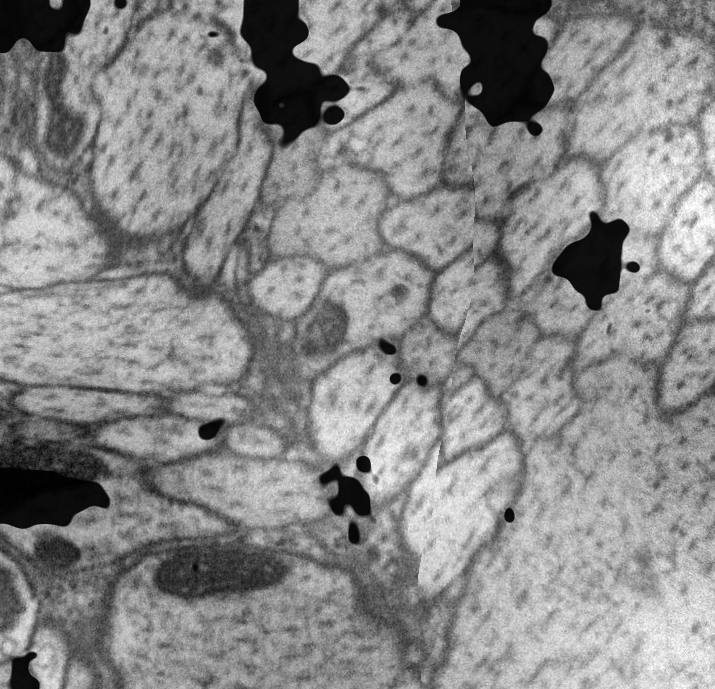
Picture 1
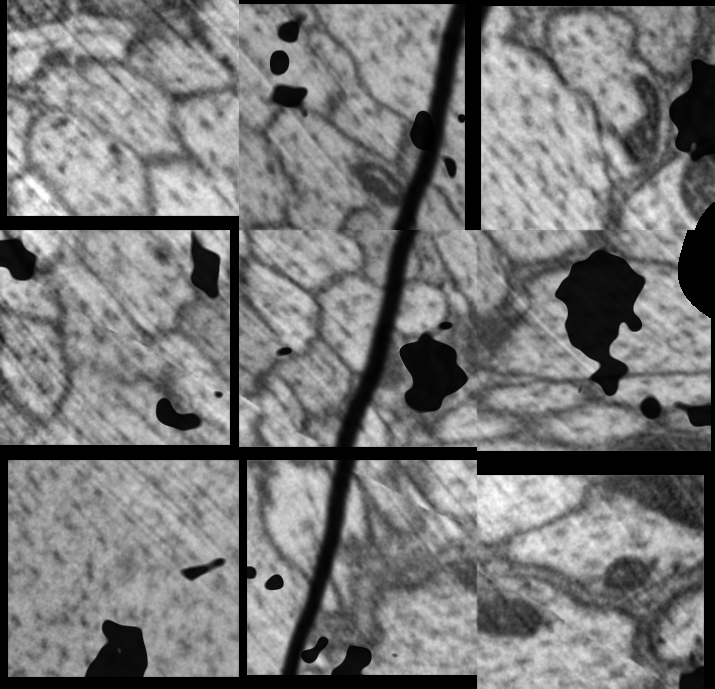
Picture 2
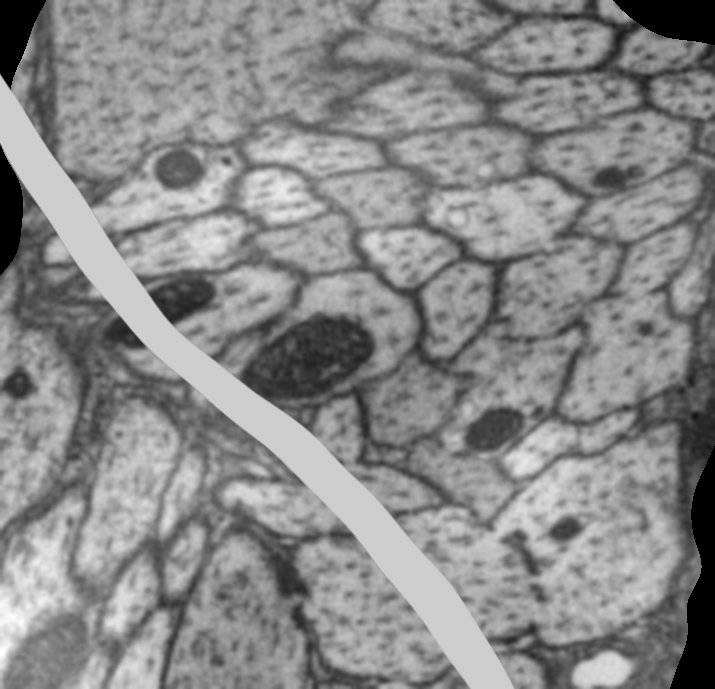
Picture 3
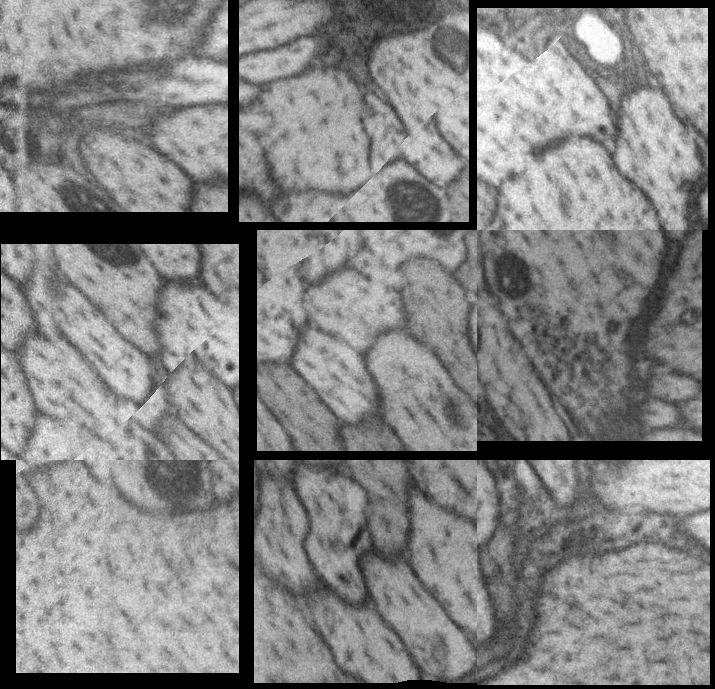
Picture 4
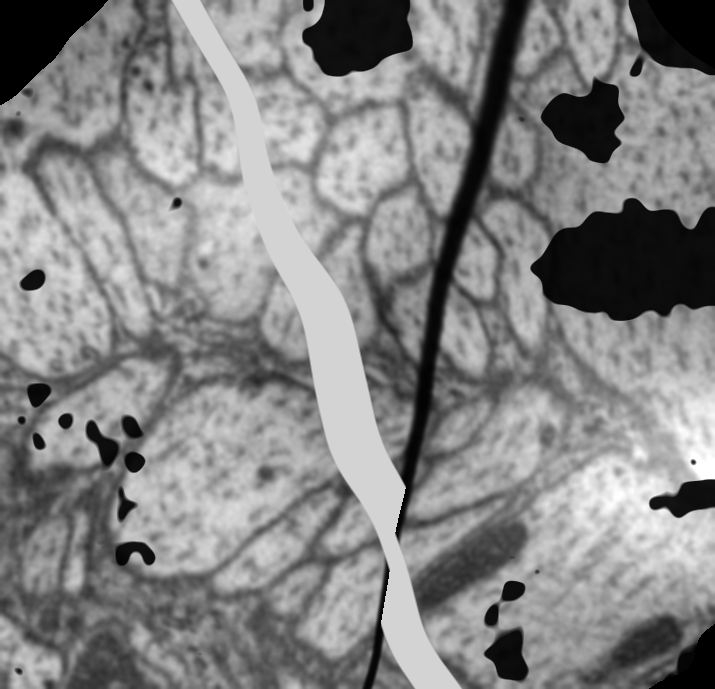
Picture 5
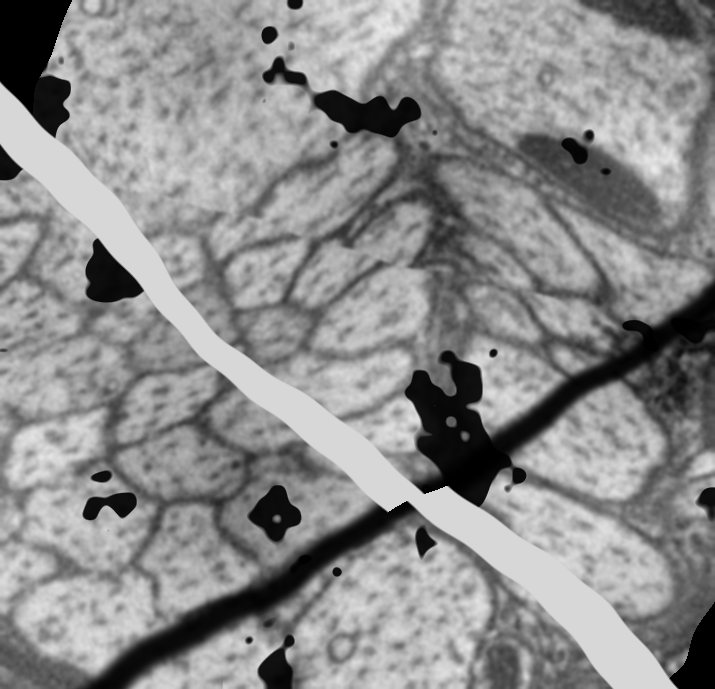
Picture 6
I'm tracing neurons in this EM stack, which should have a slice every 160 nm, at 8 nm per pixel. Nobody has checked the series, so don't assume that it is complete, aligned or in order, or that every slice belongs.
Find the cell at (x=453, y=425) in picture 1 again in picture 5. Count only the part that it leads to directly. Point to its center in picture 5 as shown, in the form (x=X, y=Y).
(x=470, y=257)

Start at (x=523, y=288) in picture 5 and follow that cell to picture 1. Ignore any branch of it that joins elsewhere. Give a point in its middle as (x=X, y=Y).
(x=461, y=503)

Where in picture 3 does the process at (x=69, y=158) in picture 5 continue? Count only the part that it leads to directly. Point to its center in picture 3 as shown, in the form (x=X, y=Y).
(x=284, y=509)

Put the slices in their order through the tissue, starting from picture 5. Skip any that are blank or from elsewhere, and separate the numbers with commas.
5, 6, 1, 2, 3, 4

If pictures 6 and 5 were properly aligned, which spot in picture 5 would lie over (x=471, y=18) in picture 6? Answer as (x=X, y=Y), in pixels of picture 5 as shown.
(x=651, y=545)

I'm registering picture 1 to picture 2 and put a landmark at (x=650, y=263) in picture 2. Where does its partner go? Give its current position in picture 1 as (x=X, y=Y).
(x=32, y=283)

